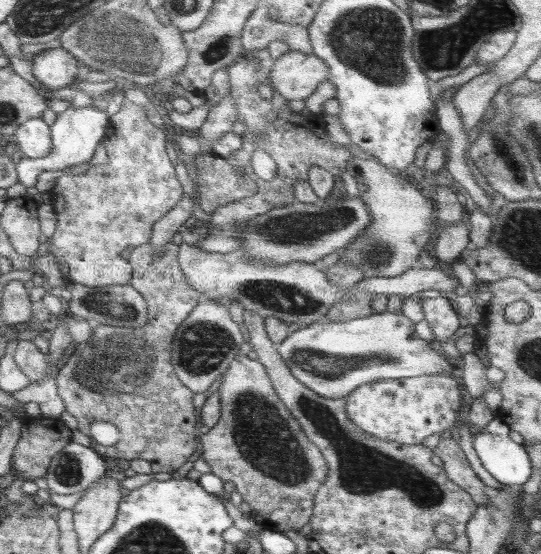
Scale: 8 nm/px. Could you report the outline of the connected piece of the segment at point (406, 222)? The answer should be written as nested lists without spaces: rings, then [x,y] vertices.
[[[355,151],[347,162],[347,171],[354,176],[357,184],[368,186],[359,198],[366,204],[372,220],[369,225],[347,245],[344,252],[337,252],[338,258],[355,266],[365,278],[393,277],[410,270],[418,264],[420,253],[428,240],[434,237],[434,202],[422,195],[421,187],[405,174],[396,173],[381,164],[367,152]]]

